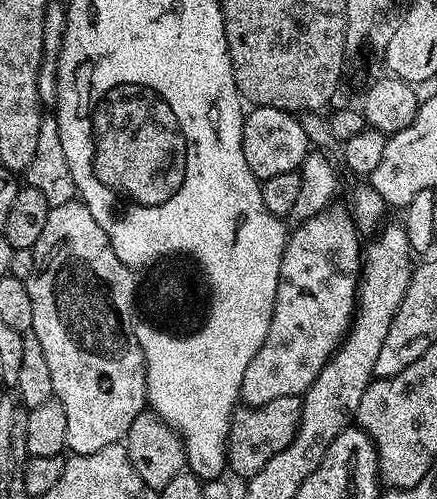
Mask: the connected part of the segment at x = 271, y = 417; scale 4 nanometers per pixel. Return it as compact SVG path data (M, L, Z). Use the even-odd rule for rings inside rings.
M297 396L273 398L273 402L265 402L259 408L236 407L231 413L231 429L227 435L227 468L242 478L256 476L269 458L281 454L293 442L302 417L303 401Z

